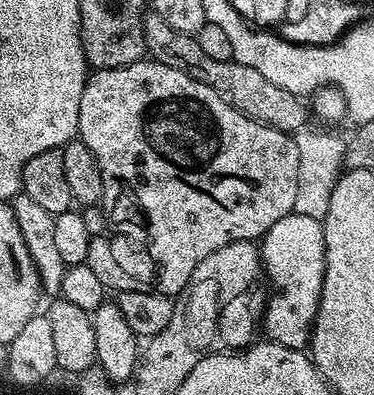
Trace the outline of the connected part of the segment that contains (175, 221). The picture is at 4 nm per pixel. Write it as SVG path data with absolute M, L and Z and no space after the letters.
M144 57L138 63L125 65L117 69L92 70L87 76L87 84L81 93L81 109L79 110L78 138L90 149L97 161L97 169L103 182L103 198L101 206L107 215L107 222L113 228L114 234L123 235L144 247L149 257L155 263L157 290L163 295L178 297L185 289L189 277L193 277L193 269L209 257L209 253L217 253L221 245L229 245L237 241L262 240L263 234L281 217L294 212L294 201L297 192L298 147L294 138L286 131L278 131L267 127L264 123L245 117L233 105L229 105L209 85L201 85L201 81L193 81L181 69L173 69L169 65L156 63L150 57Z

